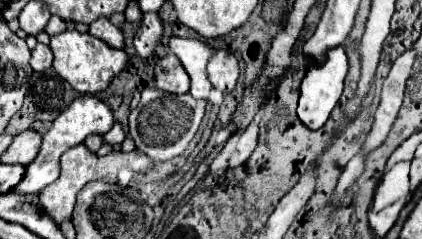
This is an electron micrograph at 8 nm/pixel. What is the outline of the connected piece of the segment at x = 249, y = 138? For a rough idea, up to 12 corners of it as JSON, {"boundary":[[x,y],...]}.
{"boundary":[[250,123],[228,159],[228,167],[246,163],[258,145],[258,125]]}

